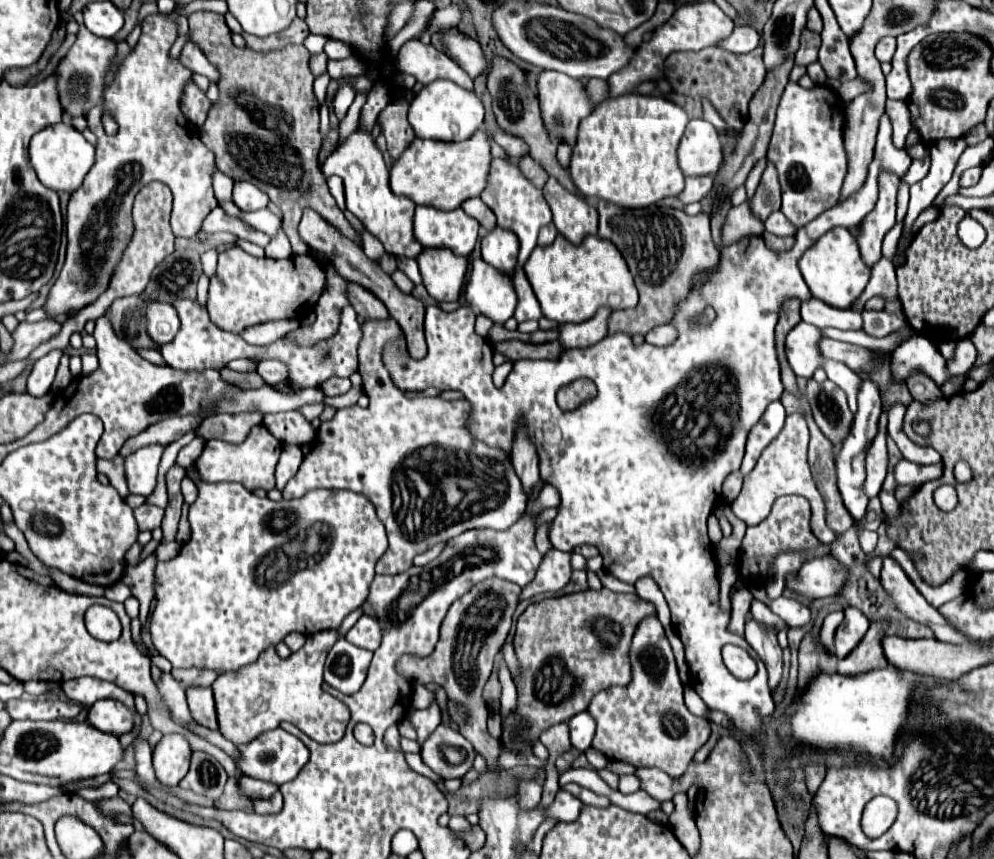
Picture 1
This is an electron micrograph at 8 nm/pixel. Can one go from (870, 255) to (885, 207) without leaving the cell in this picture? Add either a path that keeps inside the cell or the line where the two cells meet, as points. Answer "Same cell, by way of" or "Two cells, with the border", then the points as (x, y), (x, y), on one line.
Same cell, by way of (872, 254)

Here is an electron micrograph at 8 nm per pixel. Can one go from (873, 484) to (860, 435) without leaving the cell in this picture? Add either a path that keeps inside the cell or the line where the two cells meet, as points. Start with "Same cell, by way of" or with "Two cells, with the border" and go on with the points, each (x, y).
Two cells, with the border (870, 499), (866, 497), (862, 487), (866, 480), (866, 451), (870, 448), (870, 443), (873, 443), (873, 440), (877, 437), (878, 426)

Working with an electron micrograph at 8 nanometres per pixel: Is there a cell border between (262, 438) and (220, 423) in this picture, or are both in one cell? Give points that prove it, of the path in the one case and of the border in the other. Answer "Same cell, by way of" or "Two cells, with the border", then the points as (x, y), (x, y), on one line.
Two cells, with the border (206, 441), (215, 439), (239, 445), (247, 439), (250, 431), (255, 426), (262, 425)

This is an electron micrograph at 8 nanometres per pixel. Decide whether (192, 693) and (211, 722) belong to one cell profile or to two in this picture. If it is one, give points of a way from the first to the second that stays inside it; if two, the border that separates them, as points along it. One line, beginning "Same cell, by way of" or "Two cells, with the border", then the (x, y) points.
Same cell, by way of (206, 707)

